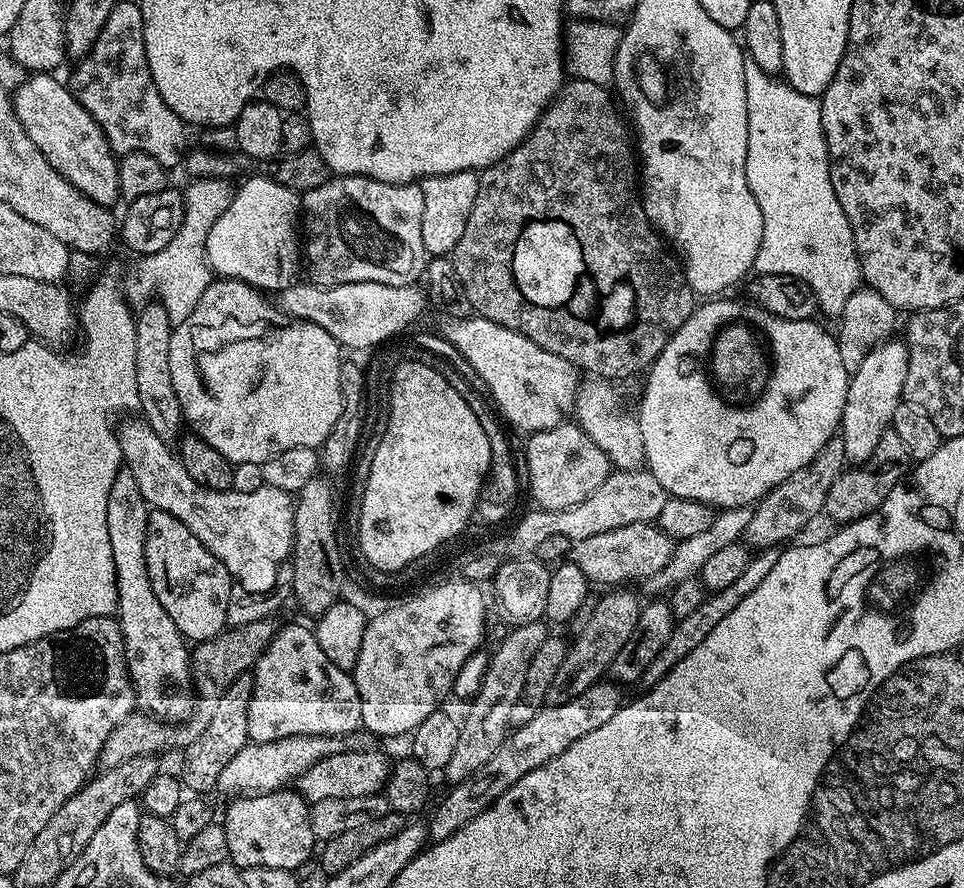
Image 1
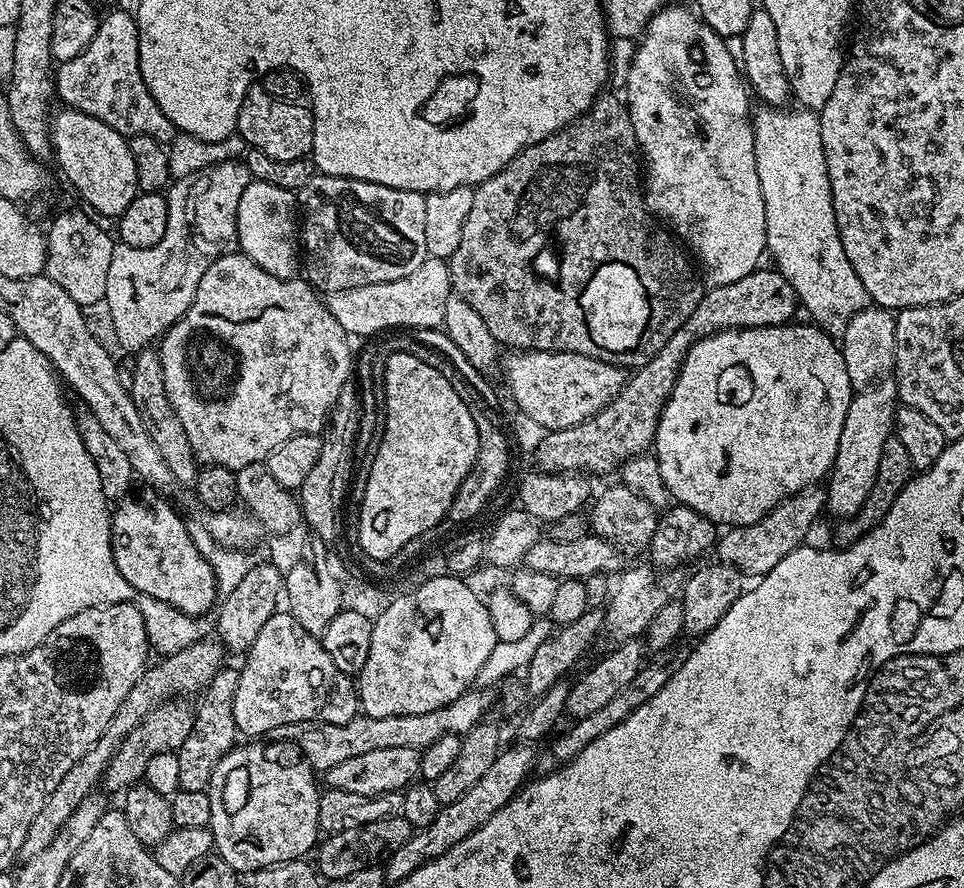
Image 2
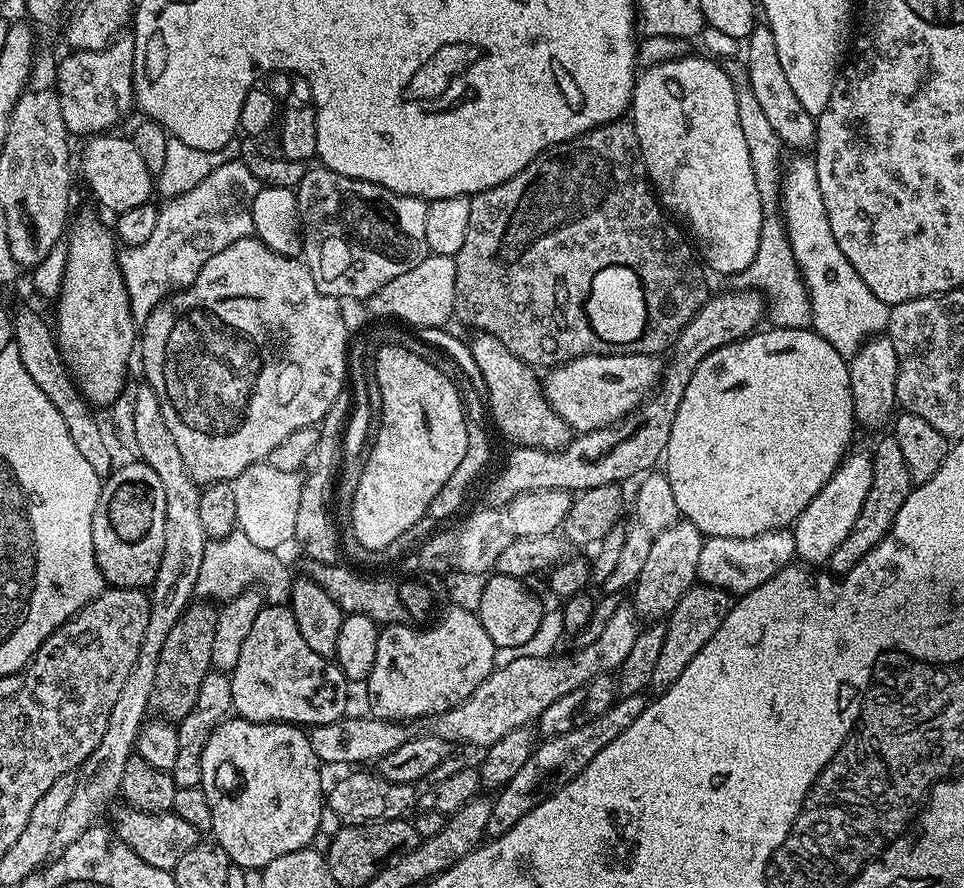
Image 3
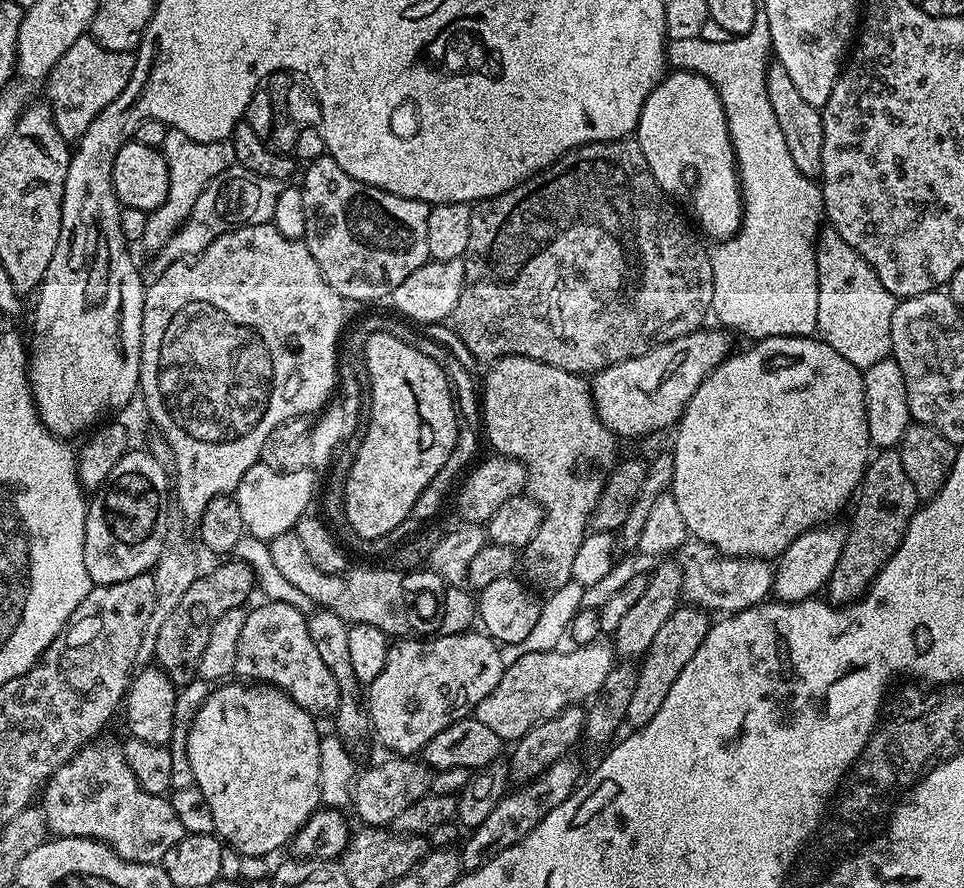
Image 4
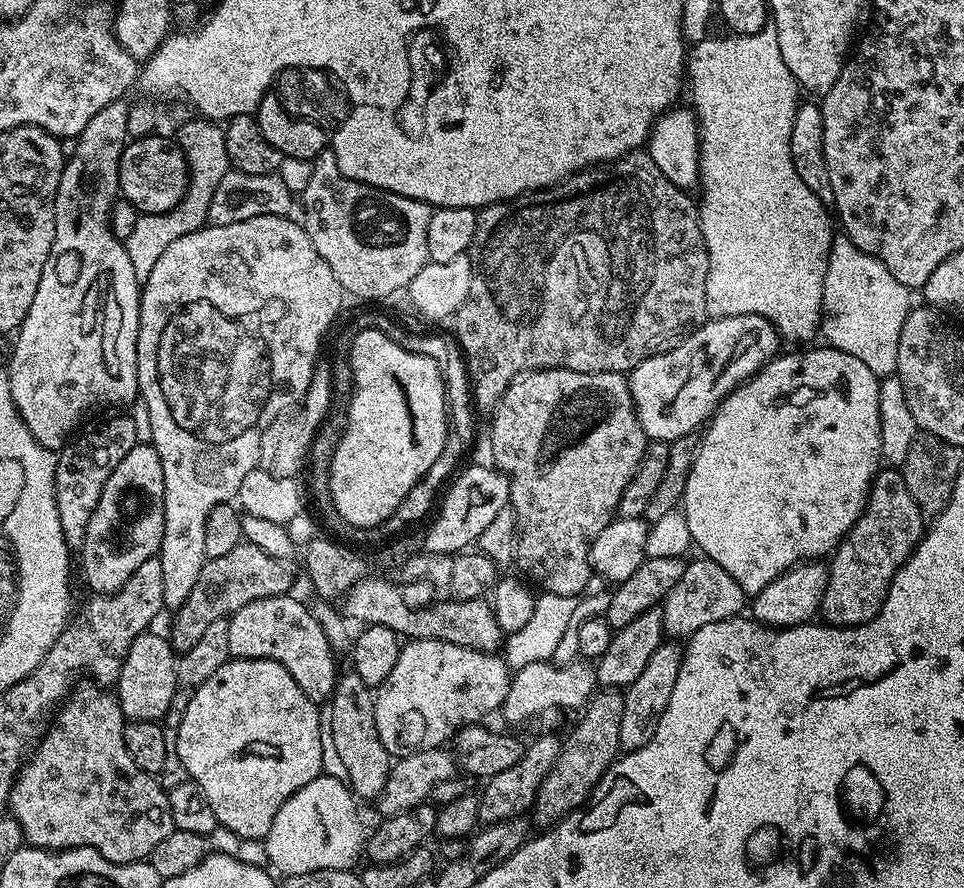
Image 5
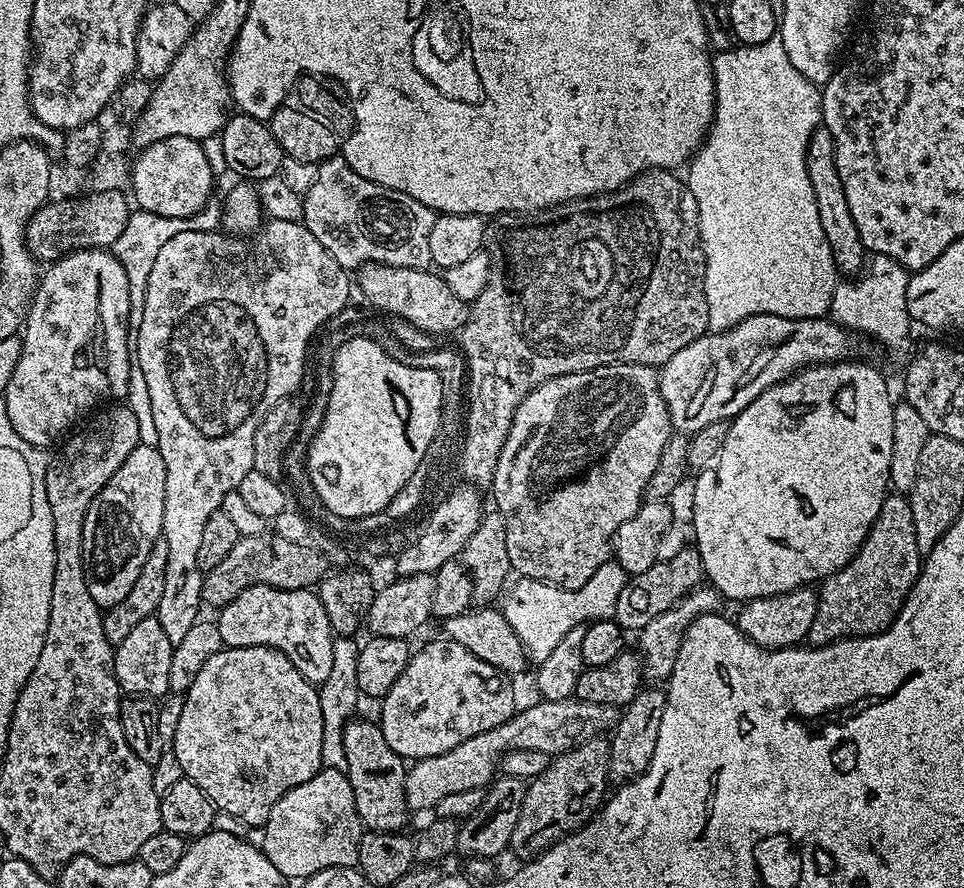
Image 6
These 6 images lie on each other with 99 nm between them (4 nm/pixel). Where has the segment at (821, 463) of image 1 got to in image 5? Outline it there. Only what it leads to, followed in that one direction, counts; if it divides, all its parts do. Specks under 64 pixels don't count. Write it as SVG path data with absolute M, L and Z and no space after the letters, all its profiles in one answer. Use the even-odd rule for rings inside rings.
M699 559L685 567L682 578L674 582L674 590L670 590L670 594L662 601L665 637L687 638L704 624L722 622L745 611L746 594L742 586L738 586L738 582L734 582L734 578L730 578L730 574L726 574L718 562Z

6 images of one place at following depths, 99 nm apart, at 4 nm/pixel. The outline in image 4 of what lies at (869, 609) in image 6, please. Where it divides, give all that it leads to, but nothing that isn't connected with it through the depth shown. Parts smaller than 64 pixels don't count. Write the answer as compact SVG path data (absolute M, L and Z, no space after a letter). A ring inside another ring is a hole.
M880 450L869 459L855 504L856 517L847 525L848 541L842 546L838 566L834 566L834 574L830 574L826 585L827 599L837 606L851 604L867 592L880 567L898 550L908 529L908 519L917 510L914 482L906 478L906 466L902 466L899 451Z

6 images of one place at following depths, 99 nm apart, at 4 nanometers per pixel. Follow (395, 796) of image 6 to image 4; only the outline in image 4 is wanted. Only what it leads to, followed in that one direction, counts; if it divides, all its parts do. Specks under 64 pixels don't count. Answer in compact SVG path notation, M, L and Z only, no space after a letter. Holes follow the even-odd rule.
M327 606L317 607L308 616L308 629L314 647L318 649L322 662L326 662L330 674L334 674L334 682L338 682L340 705L336 707L334 713L335 735L339 736L344 744L353 746L353 744L362 743L367 736L370 736L370 725L368 723L368 710L362 699L362 686L358 682L358 678L354 678L354 669L350 662L349 627L348 621L343 620L339 612L332 612Z

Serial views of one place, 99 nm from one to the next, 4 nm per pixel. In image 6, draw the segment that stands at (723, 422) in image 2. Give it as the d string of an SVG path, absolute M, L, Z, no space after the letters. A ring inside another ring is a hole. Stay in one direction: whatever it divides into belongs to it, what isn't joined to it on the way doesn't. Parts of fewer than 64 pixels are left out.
M851 359L834 364L813 364L795 376L788 377L781 384L770 386L746 410L732 417L726 442L716 456L716 463L703 469L692 488L692 532L696 535L694 546L700 551L707 583L720 593L725 601L747 602L777 596L795 588L815 585L830 574L842 570L854 558L864 544L869 530L874 526L882 510L882 502L890 492L891 470L890 450L894 446L894 399L888 393L888 384L876 368L868 364L852 364Z

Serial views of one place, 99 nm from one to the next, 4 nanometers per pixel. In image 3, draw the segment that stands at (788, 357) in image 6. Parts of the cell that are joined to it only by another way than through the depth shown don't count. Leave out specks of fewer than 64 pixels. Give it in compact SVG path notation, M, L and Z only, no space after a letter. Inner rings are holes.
M579 356L565 364L553 367L552 372L542 380L544 398L549 406L564 419L573 433L592 432L595 428L609 428L623 416L653 395L662 379L662 360L654 356Z

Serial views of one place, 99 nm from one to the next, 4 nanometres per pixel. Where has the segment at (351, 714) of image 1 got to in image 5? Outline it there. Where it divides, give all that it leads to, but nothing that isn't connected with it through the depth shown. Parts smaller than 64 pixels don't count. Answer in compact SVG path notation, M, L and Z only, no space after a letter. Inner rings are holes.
M295 595L267 596L258 598L233 616L227 617L230 626L230 657L238 660L253 660L266 658L286 666L302 686L302 690L311 700L324 702L336 689L337 657L334 655L326 634L308 609L308 604L303 600L295 600Z

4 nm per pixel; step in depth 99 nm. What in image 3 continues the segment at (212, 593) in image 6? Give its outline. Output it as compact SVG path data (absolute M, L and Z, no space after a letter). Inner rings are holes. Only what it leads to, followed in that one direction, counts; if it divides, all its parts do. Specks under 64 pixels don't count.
M193 602L188 609L174 622L174 630L166 634L166 642L162 646L162 654L158 654L158 670L154 678L151 711L157 717L179 722L190 714L194 702L198 700L198 686L202 686L202 678L213 671L212 651L214 650L214 626L217 609L208 602Z

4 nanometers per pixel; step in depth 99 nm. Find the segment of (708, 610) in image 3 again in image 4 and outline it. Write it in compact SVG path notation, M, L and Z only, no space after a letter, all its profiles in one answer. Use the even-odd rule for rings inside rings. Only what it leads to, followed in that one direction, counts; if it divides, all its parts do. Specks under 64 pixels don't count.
M695 606L676 608L674 614L670 614L670 618L662 622L654 642L650 642L638 664L638 682L634 682L634 695L631 696L630 706L624 715L629 729L646 726L646 722L650 722L654 714L658 714L662 702L666 702L666 694L670 694L670 686L678 682L678 674L686 670L686 662L690 662L690 658L694 658L695 652L698 651L698 646L702 646L702 638L706 638L709 627L709 613Z

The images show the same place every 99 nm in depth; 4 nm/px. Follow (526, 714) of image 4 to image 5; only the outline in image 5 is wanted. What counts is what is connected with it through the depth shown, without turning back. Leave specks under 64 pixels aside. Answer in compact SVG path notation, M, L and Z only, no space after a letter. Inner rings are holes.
M543 660L530 666L522 666L515 669L508 682L508 693L502 705L504 720L508 724L524 724L543 712L554 711L555 708L583 709L592 699L596 687L596 673L584 662L557 665Z

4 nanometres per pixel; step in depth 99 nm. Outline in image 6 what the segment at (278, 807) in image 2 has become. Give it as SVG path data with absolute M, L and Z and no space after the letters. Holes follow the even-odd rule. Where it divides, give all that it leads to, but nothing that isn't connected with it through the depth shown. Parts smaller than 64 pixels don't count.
M246 646L245 648L221 648L218 654L212 655L206 661L206 666L198 670L198 678L189 686L187 692L183 693L184 705L180 708L180 717L176 720L176 733L170 736L172 749L178 758L178 766L181 773L189 780L198 785L210 798L210 802L216 805L217 809L226 814L234 814L243 824L249 828L258 828L267 822L274 804L278 802L284 794L294 790L296 786L302 785L310 778L314 778L322 767L322 711L319 706L319 694L317 685L311 684L282 654L277 648L267 648L266 646Z

